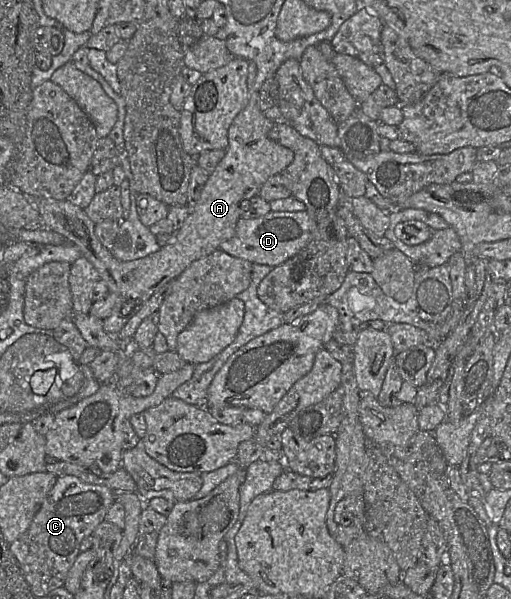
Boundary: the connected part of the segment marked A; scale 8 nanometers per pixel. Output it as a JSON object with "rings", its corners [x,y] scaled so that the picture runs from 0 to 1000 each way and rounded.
{"rings":[[[487,160],[483,177],[462,194],[446,217],[446,245],[440,262],[409,292],[395,316],[391,331],[374,347],[374,354],[356,379],[344,386],[339,401],[309,419],[256,436],[235,436],[207,416],[186,391],[186,372],[172,362],[166,351],[131,334],[90,331],[61,331],[67,336],[92,382],[123,392],[135,404],[147,407],[160,429],[172,432],[190,449],[196,466],[204,467],[213,487],[227,491],[227,508],[215,528],[202,534],[207,556],[231,561],[247,539],[276,516],[276,513],[317,477],[346,464],[378,436],[401,429],[429,416],[431,407],[460,391],[462,374],[474,357],[485,351],[489,334],[505,326],[511,311],[532,294],[550,289],[575,267],[575,255],[524,229],[536,207],[546,202],[523,199],[507,180],[505,164]]]}

